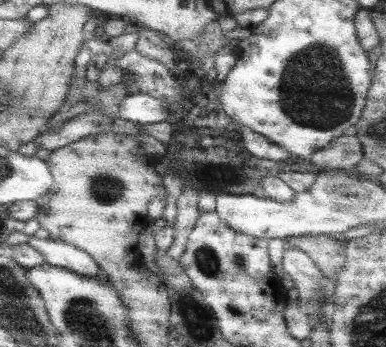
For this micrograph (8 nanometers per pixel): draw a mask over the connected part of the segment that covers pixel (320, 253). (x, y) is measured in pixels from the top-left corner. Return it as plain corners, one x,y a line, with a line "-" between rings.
301,235
283,240
286,248
301,250
315,264
326,279
334,279
337,268
343,265
340,239
325,235

